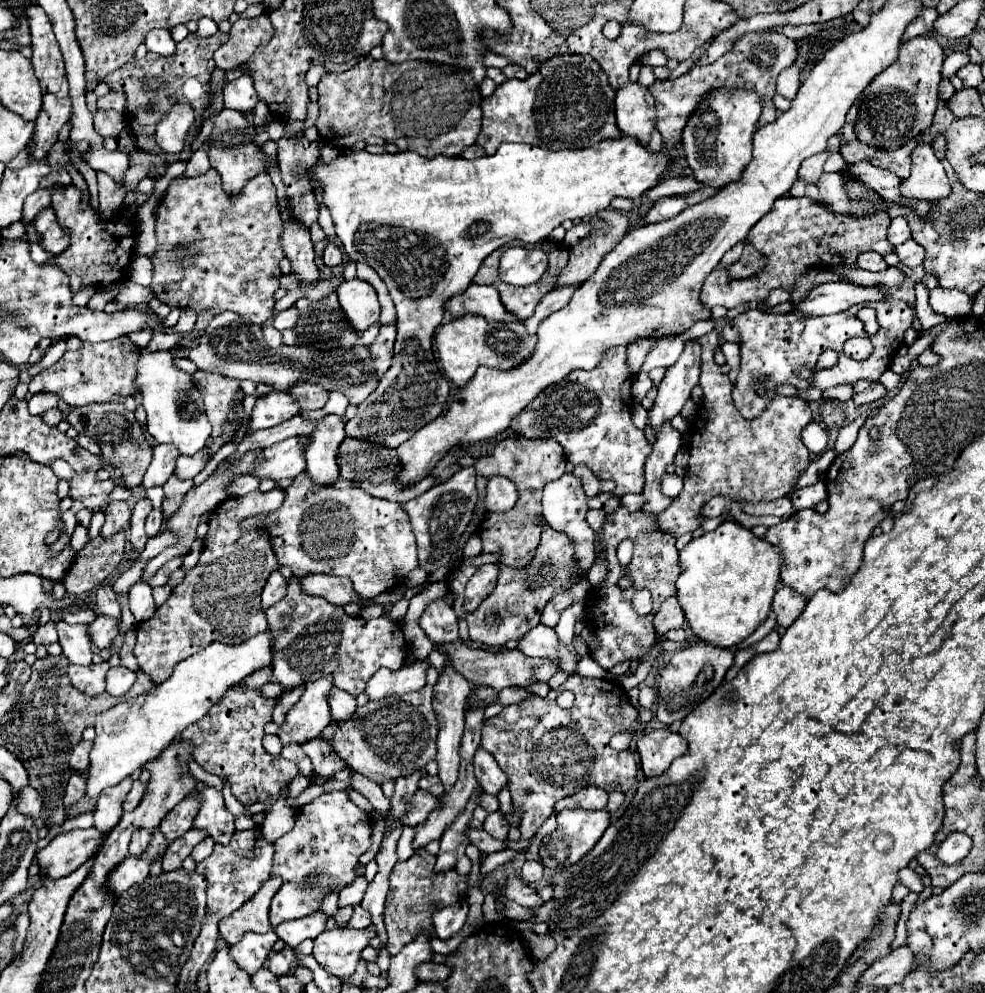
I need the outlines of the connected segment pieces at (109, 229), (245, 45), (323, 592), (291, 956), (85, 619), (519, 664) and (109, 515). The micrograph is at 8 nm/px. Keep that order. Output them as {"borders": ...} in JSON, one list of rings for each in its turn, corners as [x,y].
{"borders":[[[[67,185],[63,191],[51,191],[51,207],[55,209],[55,215],[59,219],[61,227],[71,229],[71,247],[65,249],[61,255],[53,257],[51,261],[57,263],[69,277],[71,277],[71,291],[77,293],[79,289],[87,287],[87,285],[107,285],[111,281],[121,281],[127,279],[127,269],[133,257],[133,237],[135,237],[135,229],[127,219],[119,219],[119,221],[103,221],[99,217],[97,211],[93,211],[91,207],[87,207],[85,211],[79,209],[79,201],[81,201],[81,191],[75,189],[73,185]]],[[[269,15],[255,19],[239,19],[229,31],[229,41],[215,51],[215,65],[223,71],[235,69],[249,61],[259,45],[265,45],[273,37]]],[[[311,573],[305,577],[299,577],[301,591],[307,595],[317,595],[325,597],[333,605],[347,605],[347,603],[359,603],[363,605],[365,601],[353,591],[351,581],[347,577],[333,577],[333,575],[319,575]]],[[[285,947],[279,953],[271,953],[269,955],[269,971],[275,973],[277,977],[283,977],[291,971],[291,963],[295,961],[295,953],[291,947]]],[[[81,610],[76,613],[67,613],[63,620],[69,624],[90,624],[96,619],[96,615],[92,610]]],[[[457,641],[453,643],[451,647],[445,649],[449,659],[453,661],[453,667],[471,683],[487,683],[491,685],[495,691],[501,691],[505,687],[525,687],[533,681],[543,681],[547,683],[557,671],[557,663],[549,663],[549,659],[531,659],[531,657],[525,657],[521,655],[521,651],[517,649],[505,649],[505,651],[499,651],[499,653],[491,653],[491,651],[483,651],[483,649],[473,649],[473,647],[467,647],[465,643]]],[[[111,501],[105,509],[105,523],[101,527],[101,537],[103,539],[111,539],[113,535],[117,535],[117,531],[125,533],[129,529],[129,505],[127,501]]]]}

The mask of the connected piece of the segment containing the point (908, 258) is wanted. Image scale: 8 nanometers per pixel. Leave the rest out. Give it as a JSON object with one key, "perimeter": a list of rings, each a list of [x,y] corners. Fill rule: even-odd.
{"perimeter":[[[909,239],[909,241],[905,241],[903,245],[895,247],[895,253],[899,255],[899,259],[901,259],[901,263],[903,263],[905,267],[913,269],[913,267],[917,267],[917,265],[923,263],[925,249],[923,249],[919,243],[915,243],[913,239]]]}

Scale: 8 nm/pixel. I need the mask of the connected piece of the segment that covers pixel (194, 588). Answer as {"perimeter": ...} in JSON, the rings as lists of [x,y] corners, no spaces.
{"perimeter":[[[275,487],[267,493],[251,491],[243,497],[229,497],[225,503],[221,503],[209,519],[209,531],[205,535],[205,547],[201,551],[201,557],[197,565],[189,571],[185,571],[183,581],[171,591],[171,597],[155,611],[155,615],[143,623],[137,625],[137,643],[133,649],[133,655],[139,663],[139,669],[145,671],[153,683],[161,683],[169,677],[173,665],[177,661],[187,659],[199,647],[205,647],[211,641],[223,641],[223,643],[239,643],[243,639],[249,639],[255,633],[261,633],[267,629],[267,617],[261,611],[261,591],[267,581],[267,577],[279,569],[277,557],[273,553],[273,545],[269,539],[269,533],[265,529],[255,531],[241,531],[239,523],[249,517],[265,517],[273,511],[277,511],[283,503],[285,495],[283,489]]]}

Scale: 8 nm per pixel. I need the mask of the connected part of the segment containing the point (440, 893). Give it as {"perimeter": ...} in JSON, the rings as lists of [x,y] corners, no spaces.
{"perimeter":[[[421,849],[411,859],[397,863],[389,875],[389,895],[385,901],[383,917],[385,917],[385,929],[389,933],[387,951],[391,955],[397,955],[417,935],[435,937],[433,913],[465,899],[467,875],[459,875],[457,871],[435,873],[433,865],[435,865],[435,857],[429,855],[425,849]]]}

